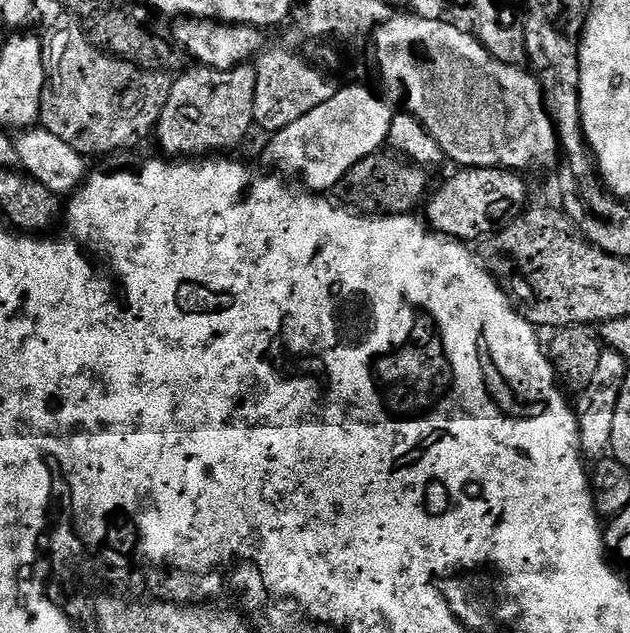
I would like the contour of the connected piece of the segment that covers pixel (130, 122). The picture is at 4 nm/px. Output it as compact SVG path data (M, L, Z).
M66 27L48 43L46 88L41 126L84 157L126 151L155 134L160 113L168 105L169 74L145 71L134 63L94 47L85 30Z

